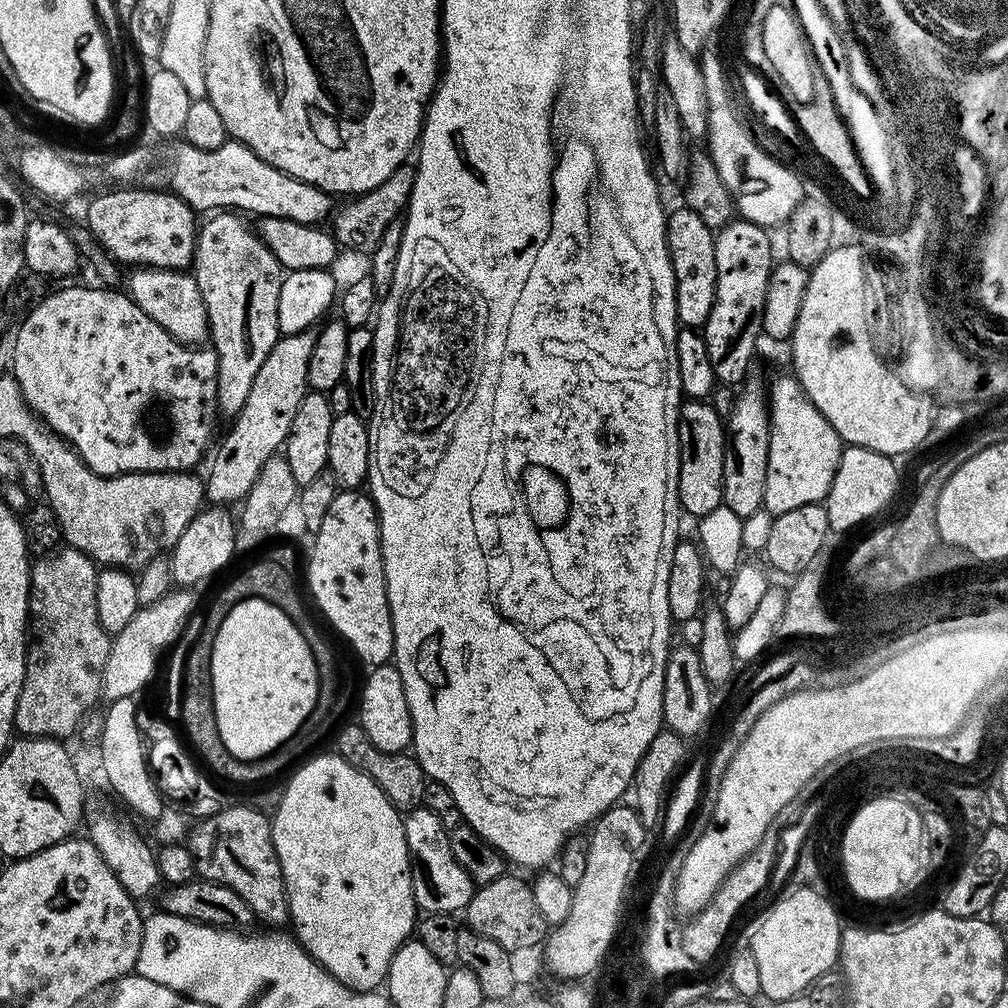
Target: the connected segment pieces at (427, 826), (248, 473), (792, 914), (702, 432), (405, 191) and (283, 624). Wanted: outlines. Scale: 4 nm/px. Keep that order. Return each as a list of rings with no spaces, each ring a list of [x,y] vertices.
[[[423,806],[407,813],[403,821],[408,857],[412,860],[412,885],[416,895],[417,909],[424,914],[430,912],[463,913],[470,898],[475,894],[477,885],[473,883],[470,874],[458,864],[454,854],[451,853],[449,833],[444,825],[429,808]]]
[[[309,330],[293,336],[281,335],[274,350],[266,354],[266,362],[254,374],[254,386],[246,397],[246,406],[231,421],[232,429],[224,436],[212,469],[206,475],[206,496],[213,505],[232,506],[235,500],[243,501],[254,486],[262,466],[270,457],[283,449],[284,439],[290,434],[294,414],[302,398],[310,391],[306,370],[310,368],[310,353],[314,351],[316,332]]]
[[[793,887],[752,932],[750,947],[758,961],[762,993],[769,1001],[794,998],[825,972],[833,971],[840,955],[842,923],[836,908],[815,887]]]
[[[689,399],[681,407],[680,421],[676,425],[676,441],[678,445],[678,463],[680,472],[677,475],[677,494],[680,507],[693,518],[710,514],[710,510],[718,510],[724,503],[723,468],[726,428],[722,419],[708,402]]]
[[[406,162],[402,166],[398,166],[398,170],[394,170],[394,174],[390,178],[386,178],[386,182],[382,182],[382,186],[374,186],[374,190],[349,199],[352,201],[342,205],[341,208],[339,205],[330,216],[330,231],[332,237],[336,239],[337,245],[341,249],[349,248],[352,252],[373,253],[390,222],[394,222],[396,217],[407,209],[408,199],[414,190],[415,178],[415,163]]]
[[[257,598],[254,600],[244,600],[242,603],[236,604],[234,610],[230,610],[230,614],[226,614],[226,618],[214,638],[210,687],[212,689],[212,701],[214,702],[214,714],[218,722],[218,734],[226,746],[226,750],[230,750],[230,754],[234,754],[234,758],[238,758],[239,760],[260,762],[263,761],[265,756],[269,756],[274,749],[285,747],[291,741],[288,739],[291,736],[293,739],[299,733],[303,724],[308,721],[308,715],[316,709],[316,699],[320,693],[320,674],[316,671],[314,654],[310,650],[306,638],[298,630],[295,622],[278,606],[271,604],[267,598]]]

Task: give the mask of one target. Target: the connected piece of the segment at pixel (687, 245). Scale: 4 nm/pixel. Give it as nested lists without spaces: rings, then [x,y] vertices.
[[[680,206],[676,213],[668,216],[668,253],[672,259],[674,266],[674,278],[676,279],[677,292],[677,318],[679,323],[685,328],[703,329],[706,318],[710,318],[710,310],[714,306],[714,294],[716,293],[716,267],[714,266],[714,242],[716,241],[713,229],[706,226],[706,222],[702,222],[702,218],[698,218],[698,214],[694,214],[694,210],[690,210],[686,206]]]

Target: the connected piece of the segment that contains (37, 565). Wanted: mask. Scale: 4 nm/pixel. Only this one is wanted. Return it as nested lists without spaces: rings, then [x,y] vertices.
[[[71,546],[41,556],[32,564],[32,581],[28,591],[28,661],[24,671],[24,685],[16,703],[15,731],[21,737],[50,736],[65,738],[81,731],[88,711],[99,701],[104,686],[106,658],[110,658],[112,636],[98,622],[96,573],[98,565],[85,552]]]

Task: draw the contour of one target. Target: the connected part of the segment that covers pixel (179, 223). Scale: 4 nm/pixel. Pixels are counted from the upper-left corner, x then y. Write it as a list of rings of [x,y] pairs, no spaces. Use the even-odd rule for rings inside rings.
[[[116,186],[113,192],[104,192],[88,204],[86,226],[98,238],[98,242],[121,265],[141,268],[187,269],[196,253],[198,216],[181,196],[170,190],[157,190],[152,186]]]

